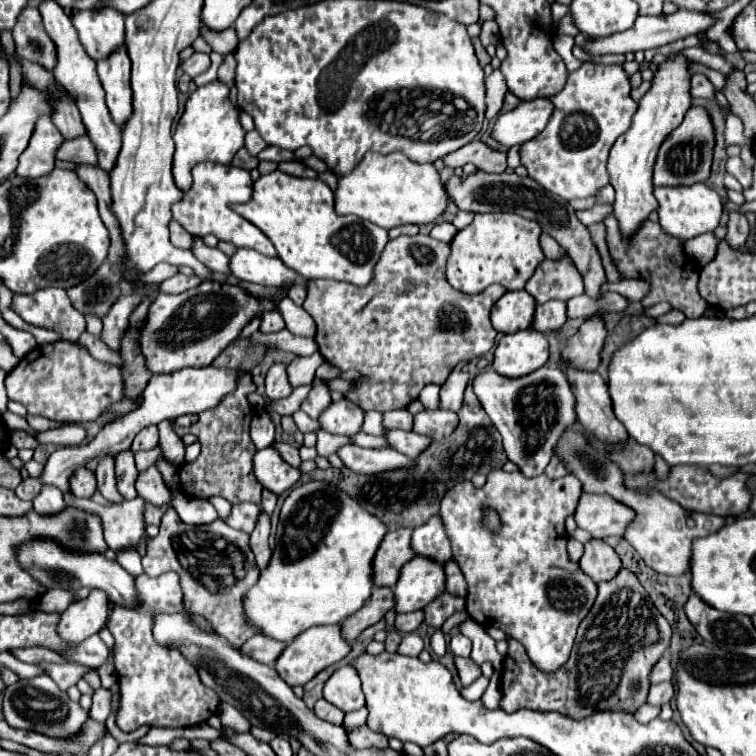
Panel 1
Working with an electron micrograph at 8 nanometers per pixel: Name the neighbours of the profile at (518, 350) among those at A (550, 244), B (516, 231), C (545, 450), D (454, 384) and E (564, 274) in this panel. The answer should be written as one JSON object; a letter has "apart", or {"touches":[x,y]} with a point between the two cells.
{"A":"apart","B":"apart","C":{"touches":[517,376]},"D":"apart","E":"apart"}

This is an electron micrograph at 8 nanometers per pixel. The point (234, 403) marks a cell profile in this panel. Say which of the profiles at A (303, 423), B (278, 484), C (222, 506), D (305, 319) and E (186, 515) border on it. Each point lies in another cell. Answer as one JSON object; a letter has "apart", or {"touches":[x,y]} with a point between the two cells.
{"A":"apart","B":{"touches":[253,470]},"C":{"touches":[221,497]},"D":"apart","E":{"touches":[194,496]}}

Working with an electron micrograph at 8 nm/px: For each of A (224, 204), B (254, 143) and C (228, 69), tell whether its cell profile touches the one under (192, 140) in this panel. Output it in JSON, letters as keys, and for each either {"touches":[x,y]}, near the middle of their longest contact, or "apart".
{"A":{"touches":[199,162]},"B":{"touches":[243,139]},"C":{"touches":[223,83]}}

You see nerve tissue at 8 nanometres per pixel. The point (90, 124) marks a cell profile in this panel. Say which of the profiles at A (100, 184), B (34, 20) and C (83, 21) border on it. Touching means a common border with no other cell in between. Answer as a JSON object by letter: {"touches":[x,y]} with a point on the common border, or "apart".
{"A":{"touches":[103,168]},"B":{"touches":[48,36]},"C":{"touches":[80,39]}}

